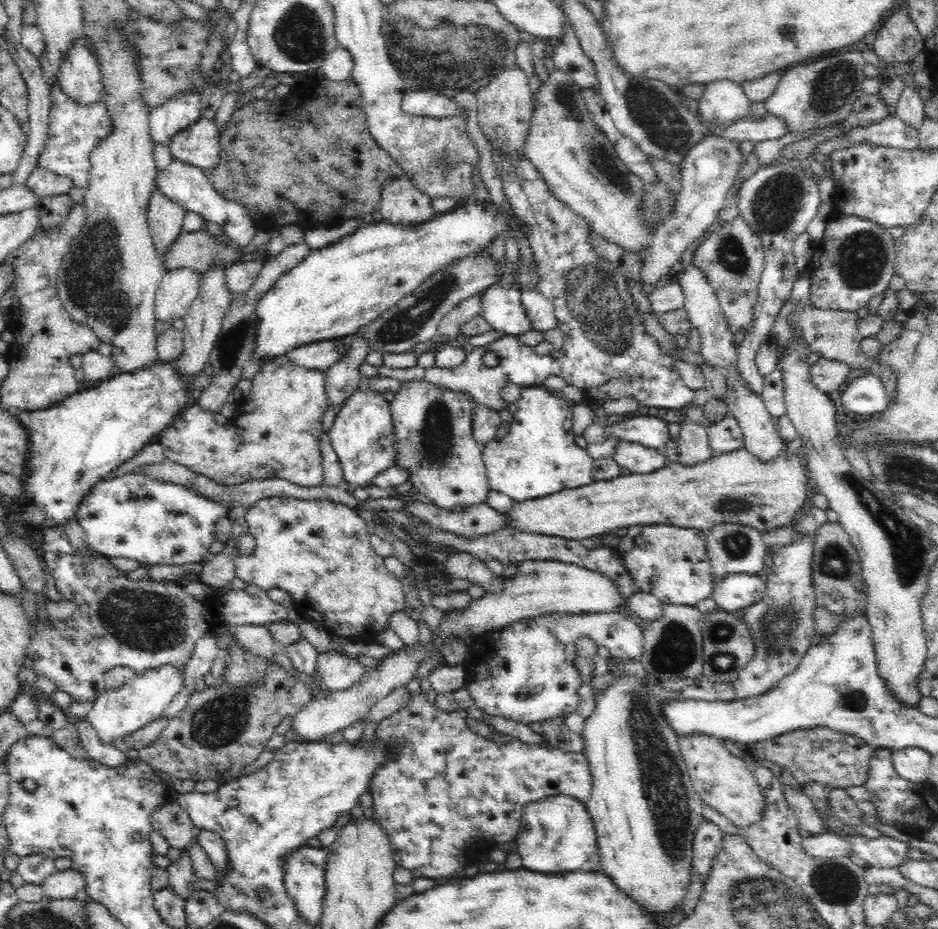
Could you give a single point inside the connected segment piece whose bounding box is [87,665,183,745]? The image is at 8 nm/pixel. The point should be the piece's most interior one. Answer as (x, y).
(116, 713)

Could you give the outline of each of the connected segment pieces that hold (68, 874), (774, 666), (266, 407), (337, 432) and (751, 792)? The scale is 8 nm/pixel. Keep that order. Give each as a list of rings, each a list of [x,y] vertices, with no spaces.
[[[72,870],[54,872],[41,886],[43,896],[54,900],[74,899],[84,892],[83,876]]]
[[[807,537],[778,548],[773,555],[772,566],[767,569],[764,599],[740,613],[754,637],[754,658],[731,682],[738,700],[760,696],[772,690],[781,678],[796,670],[803,654],[816,638],[811,620],[816,608],[816,594],[811,583],[812,546],[814,537]]]
[[[280,356],[265,362],[260,372],[250,381],[250,394],[237,402],[235,416],[229,419],[225,426],[215,424],[213,417],[196,404],[181,412],[158,436],[158,443],[166,457],[225,486],[264,478],[284,478],[302,487],[322,486],[322,456],[319,442],[323,434],[322,416],[330,407],[326,395],[325,371],[304,368],[290,361],[288,357]]]
[[[358,390],[335,414],[329,439],[342,469],[343,485],[367,487],[384,470],[394,466],[394,433],[390,403],[375,391]]]
[[[690,733],[678,735],[681,756],[688,767],[693,787],[703,803],[722,813],[736,827],[748,828],[763,811],[763,798],[746,761],[734,756],[723,740],[714,735]]]

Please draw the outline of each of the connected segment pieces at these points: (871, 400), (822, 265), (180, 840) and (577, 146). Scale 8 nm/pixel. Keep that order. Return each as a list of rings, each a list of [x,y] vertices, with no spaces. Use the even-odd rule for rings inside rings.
[[[870,372],[847,384],[841,394],[840,404],[849,416],[863,419],[882,412],[887,400],[883,382],[876,373]]]
[[[856,215],[827,221],[823,237],[812,241],[813,255],[807,266],[809,298],[822,310],[852,312],[868,306],[870,298],[889,288],[895,276],[895,239],[889,229]]]
[[[173,800],[152,814],[152,827],[162,835],[169,846],[179,851],[185,850],[196,841],[192,834],[193,822]]]
[[[554,68],[550,80],[542,84],[536,92],[533,120],[525,157],[538,169],[551,195],[566,205],[576,216],[582,217],[590,229],[598,231],[606,239],[618,243],[626,249],[641,250],[644,253],[650,245],[652,230],[644,228],[639,220],[637,208],[641,203],[641,188],[644,182],[630,172],[615,155],[609,140],[592,125],[580,88],[567,74]]]

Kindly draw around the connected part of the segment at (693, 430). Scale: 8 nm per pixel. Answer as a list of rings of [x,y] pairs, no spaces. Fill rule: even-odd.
[[[688,418],[680,421],[679,424],[677,446],[679,463],[692,466],[692,464],[710,460],[714,454],[709,447],[707,427]]]

